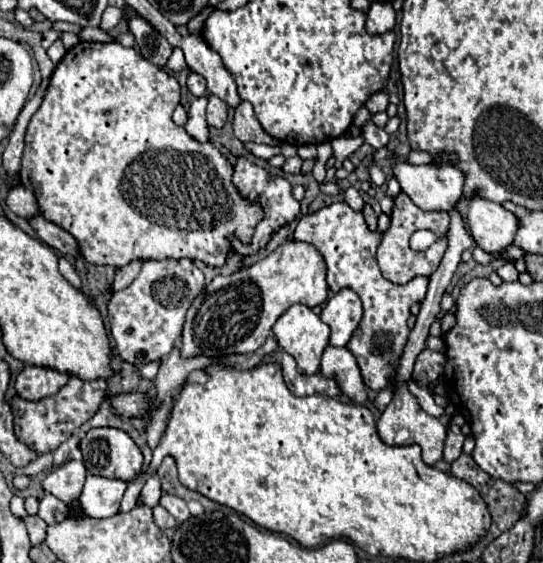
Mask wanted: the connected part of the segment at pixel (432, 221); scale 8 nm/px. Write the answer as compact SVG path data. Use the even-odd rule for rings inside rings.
M399 193L395 197L395 207L391 213L391 227L385 231L383 241L377 247L377 263L379 263L383 277L393 281L393 283L403 285L403 283L411 281L415 275L427 275L429 277L431 273L435 273L435 267L439 267L441 257L447 249L447 229L449 229L449 215L447 213L421 211L405 193ZM417 229L429 229L431 233L437 235L437 241L427 251L413 251L409 247L409 237Z

